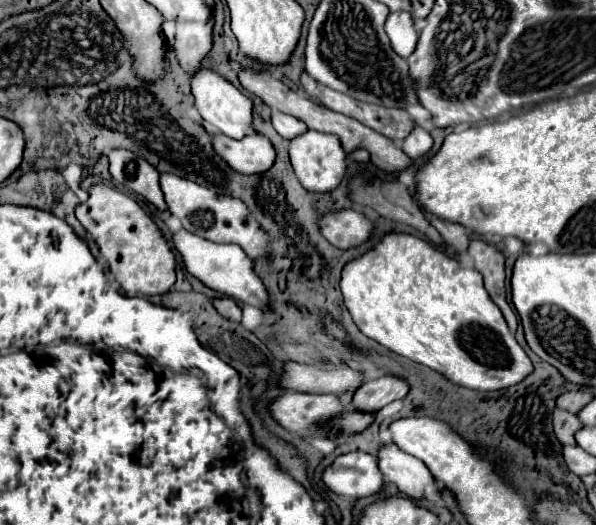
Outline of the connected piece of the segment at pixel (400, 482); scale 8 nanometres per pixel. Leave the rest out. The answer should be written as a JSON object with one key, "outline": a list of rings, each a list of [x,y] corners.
{"outline":[[[394,443],[382,445],[378,449],[376,459],[382,475],[396,483],[398,489],[410,499],[422,499],[424,485],[434,483],[434,477],[428,473],[428,467],[420,459],[400,451],[400,447]]]}

